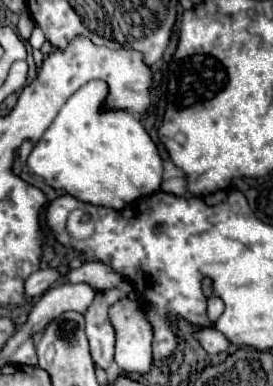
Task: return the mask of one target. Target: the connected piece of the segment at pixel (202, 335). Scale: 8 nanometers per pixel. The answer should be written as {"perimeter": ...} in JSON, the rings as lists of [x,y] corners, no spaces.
{"perimeter":[[[212,328],[198,330],[194,336],[196,336],[196,340],[200,342],[200,346],[202,346],[210,356],[216,356],[216,354],[228,352],[228,348],[230,348],[228,340],[226,340],[220,332],[216,332],[216,330],[212,330]]]}

